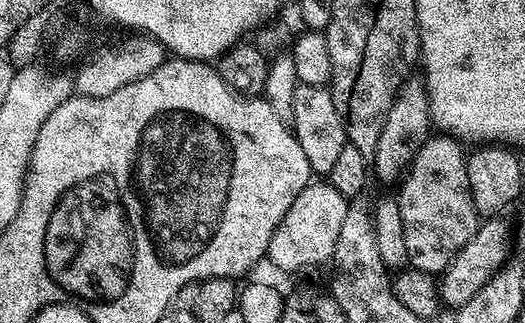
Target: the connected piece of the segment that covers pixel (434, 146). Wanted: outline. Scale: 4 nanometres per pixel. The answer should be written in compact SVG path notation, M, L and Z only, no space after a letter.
M430 135L419 149L418 154L414 159L414 164L405 176L404 182L401 184L400 189L402 189L402 197L399 196L397 202L400 209L400 216L403 220L405 246L408 247L408 255L410 256L409 264L420 272L426 272L433 275L441 274L450 266L450 260L453 259L455 253L459 253L461 249L469 246L472 235L476 235L476 231L478 230L480 218L478 216L478 208L473 205L472 191L469 190L468 171L466 170L467 154L465 152L462 153L462 149L463 146L455 141L453 137Z

